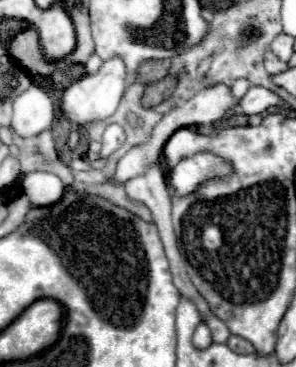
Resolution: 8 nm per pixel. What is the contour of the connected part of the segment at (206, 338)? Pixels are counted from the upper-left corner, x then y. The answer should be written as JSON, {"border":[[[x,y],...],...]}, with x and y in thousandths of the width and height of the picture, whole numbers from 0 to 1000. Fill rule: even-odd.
{"border":[[[672,883],[659,910],[652,910],[652,943],[672,954],[693,954],[699,943],[713,943],[713,905],[699,899],[693,883]]]}

